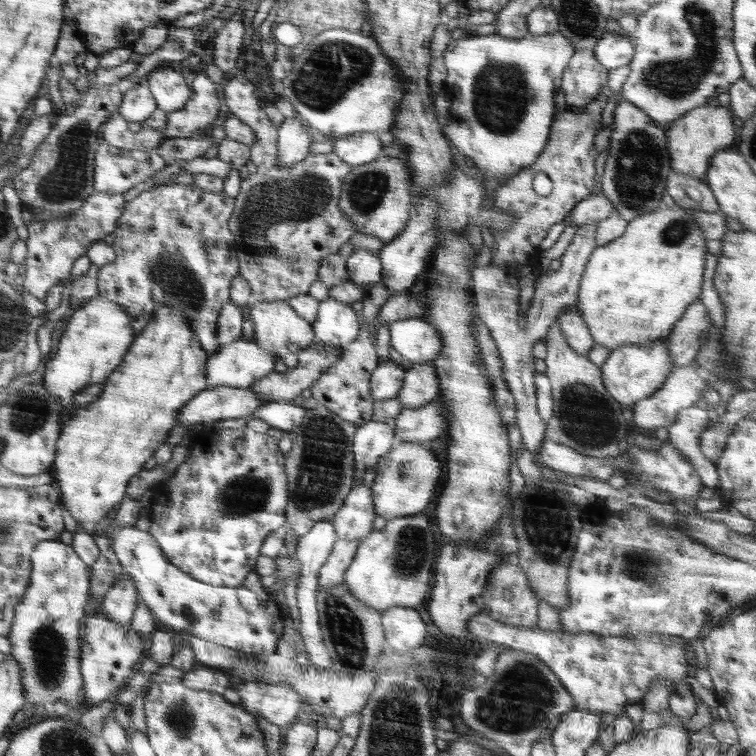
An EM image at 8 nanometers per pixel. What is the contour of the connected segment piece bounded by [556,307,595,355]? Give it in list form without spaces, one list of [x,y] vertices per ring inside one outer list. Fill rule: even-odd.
[[[566,308],[556,316],[560,333],[566,337],[566,344],[578,354],[586,355],[590,352],[594,344],[594,337],[590,335],[589,326],[580,316],[579,312],[573,308]]]

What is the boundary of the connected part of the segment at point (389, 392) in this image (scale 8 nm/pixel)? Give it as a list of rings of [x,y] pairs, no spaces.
[[[391,358],[380,361],[371,378],[370,393],[374,397],[374,402],[397,396],[402,388],[406,371],[407,369]]]

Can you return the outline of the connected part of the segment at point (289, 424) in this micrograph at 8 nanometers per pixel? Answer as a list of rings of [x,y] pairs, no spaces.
[[[272,401],[262,404],[256,412],[252,412],[249,418],[260,418],[265,420],[271,427],[282,431],[295,431],[302,418],[306,416],[307,410],[294,401]]]

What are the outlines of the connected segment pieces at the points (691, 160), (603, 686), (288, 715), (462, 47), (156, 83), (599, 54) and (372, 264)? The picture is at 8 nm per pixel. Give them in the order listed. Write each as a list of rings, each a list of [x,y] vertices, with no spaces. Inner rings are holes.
[[[707,104],[693,108],[666,130],[666,145],[670,151],[670,170],[703,180],[710,158],[716,152],[729,148],[734,142],[734,134],[736,134],[736,128],[733,113],[729,107]]]
[[[480,610],[468,619],[468,632],[474,638],[486,638],[502,647],[510,647],[535,654],[550,671],[554,672],[562,685],[574,699],[574,709],[612,713],[616,719],[625,714],[627,703],[642,703],[650,688],[660,675],[670,683],[670,689],[676,689],[676,683],[689,673],[690,657],[684,645],[670,642],[665,635],[648,632],[636,632],[628,637],[602,636],[596,633],[566,633],[524,628],[502,624],[494,620],[487,612]]]
[[[246,681],[240,688],[242,708],[248,711],[256,722],[257,717],[276,724],[281,729],[292,726],[302,710],[302,697],[288,685],[282,683],[264,684]]]
[[[560,31],[520,39],[490,34],[451,40],[443,53],[446,83],[452,102],[450,119],[443,129],[444,136],[465,158],[471,158],[478,169],[506,182],[524,167],[532,165],[546,146],[557,112],[554,98],[574,52],[576,46]]]
[[[172,68],[157,69],[150,73],[146,81],[157,108],[166,113],[181,110],[190,100],[191,87],[188,87],[181,73]]]
[[[605,33],[596,44],[596,60],[609,71],[622,65],[628,65],[634,56],[634,48],[627,35]]]
[[[355,250],[346,262],[346,280],[358,287],[367,287],[380,282],[382,263],[378,254],[370,250]]]

